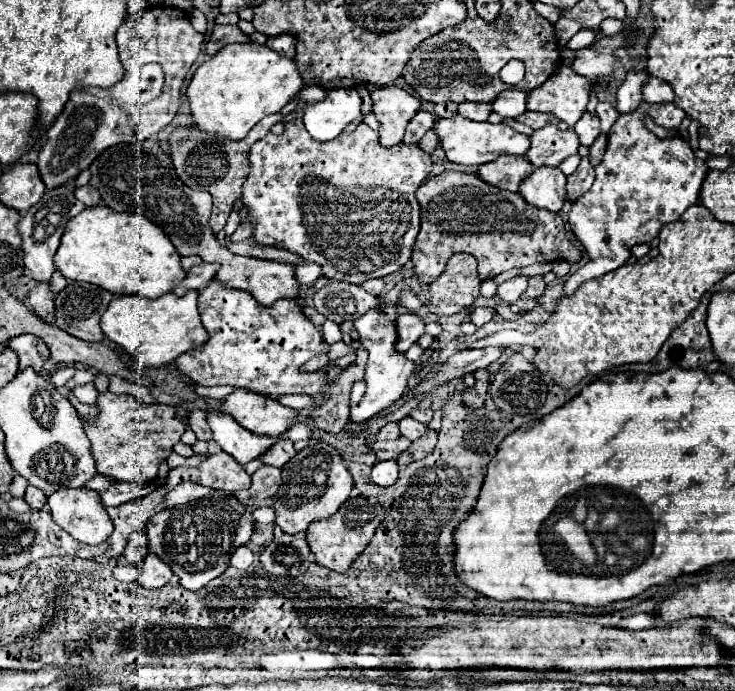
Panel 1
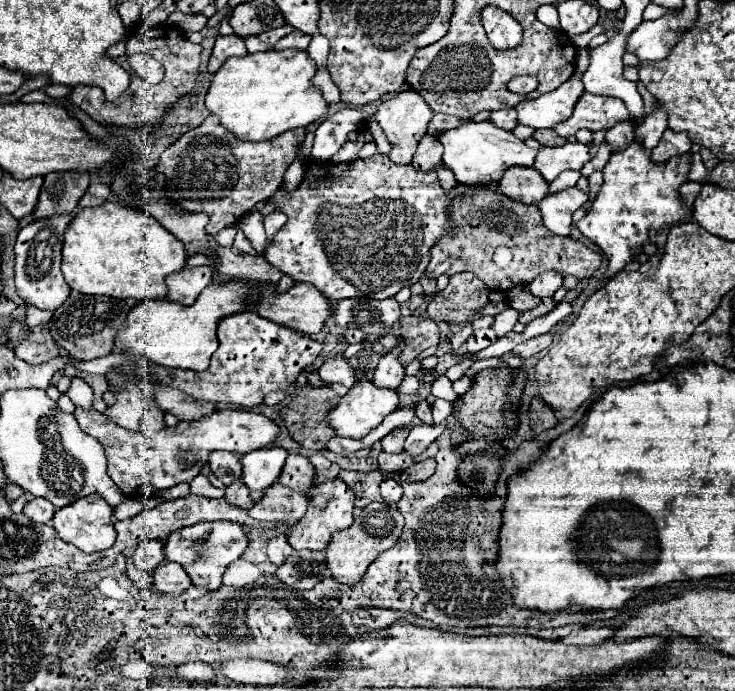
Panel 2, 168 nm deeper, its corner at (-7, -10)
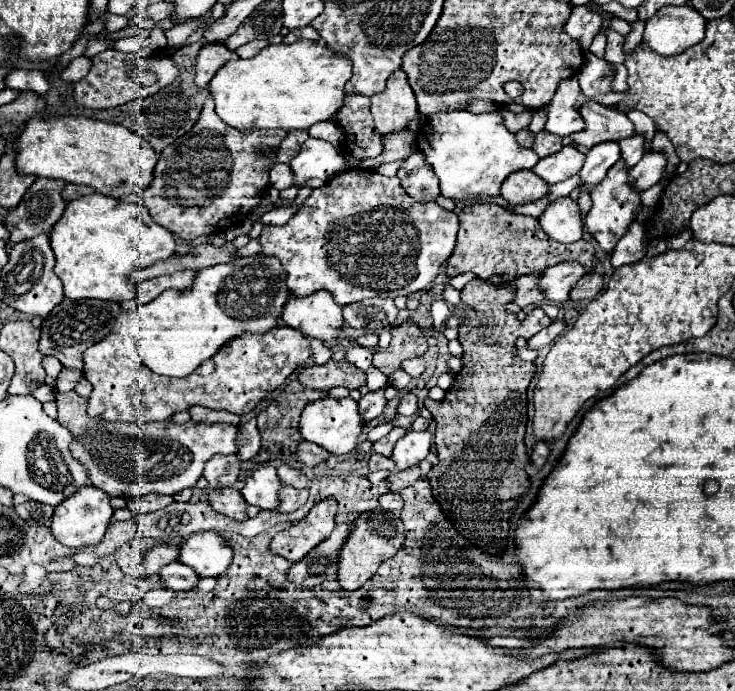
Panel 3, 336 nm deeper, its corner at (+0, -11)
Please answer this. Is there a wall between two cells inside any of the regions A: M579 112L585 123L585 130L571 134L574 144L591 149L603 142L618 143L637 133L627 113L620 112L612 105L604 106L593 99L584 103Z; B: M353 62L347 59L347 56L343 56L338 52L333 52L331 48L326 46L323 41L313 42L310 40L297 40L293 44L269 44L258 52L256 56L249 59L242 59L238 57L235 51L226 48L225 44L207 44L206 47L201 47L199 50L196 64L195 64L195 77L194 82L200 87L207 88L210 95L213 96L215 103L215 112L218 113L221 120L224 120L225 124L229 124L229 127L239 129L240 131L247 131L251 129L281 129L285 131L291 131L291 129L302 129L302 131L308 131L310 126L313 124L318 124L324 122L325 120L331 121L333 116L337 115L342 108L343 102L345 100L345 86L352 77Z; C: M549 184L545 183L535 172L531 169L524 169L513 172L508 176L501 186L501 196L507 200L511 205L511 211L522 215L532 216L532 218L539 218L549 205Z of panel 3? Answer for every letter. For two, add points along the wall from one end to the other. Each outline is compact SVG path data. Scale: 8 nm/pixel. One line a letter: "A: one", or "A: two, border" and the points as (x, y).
A: one
B: two, border (238, 58), (230, 59), (211, 78), (207, 87)
C: two, border (547, 195), (545, 194), (540, 199), (527, 201), (511, 207)

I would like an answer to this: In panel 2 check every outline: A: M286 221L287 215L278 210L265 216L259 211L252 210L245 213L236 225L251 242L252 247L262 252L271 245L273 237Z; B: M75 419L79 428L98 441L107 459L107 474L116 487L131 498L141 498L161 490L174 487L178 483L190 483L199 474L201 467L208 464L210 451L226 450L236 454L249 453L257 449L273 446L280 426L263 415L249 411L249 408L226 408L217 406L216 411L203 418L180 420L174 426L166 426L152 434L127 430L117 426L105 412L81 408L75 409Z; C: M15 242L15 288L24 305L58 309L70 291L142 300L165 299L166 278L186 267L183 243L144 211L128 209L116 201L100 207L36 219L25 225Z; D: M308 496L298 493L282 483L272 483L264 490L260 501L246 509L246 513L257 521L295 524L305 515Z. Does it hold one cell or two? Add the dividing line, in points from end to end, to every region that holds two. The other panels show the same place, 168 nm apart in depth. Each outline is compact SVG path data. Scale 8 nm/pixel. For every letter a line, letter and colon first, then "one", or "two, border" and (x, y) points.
A: two, border (264, 216), (264, 232), (264, 248)
B: one
C: two, border (73, 214), (71, 222), (64, 230), (60, 264), (64, 280), (71, 289)
D: one

